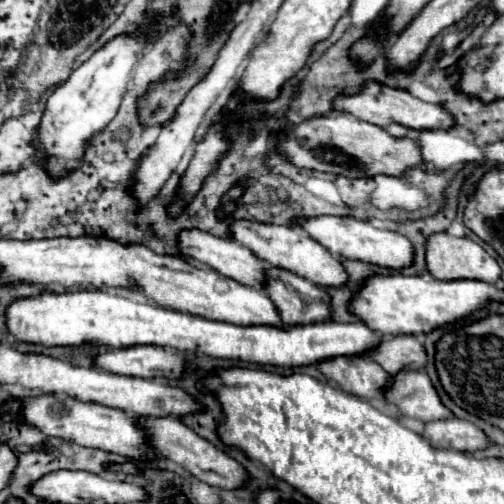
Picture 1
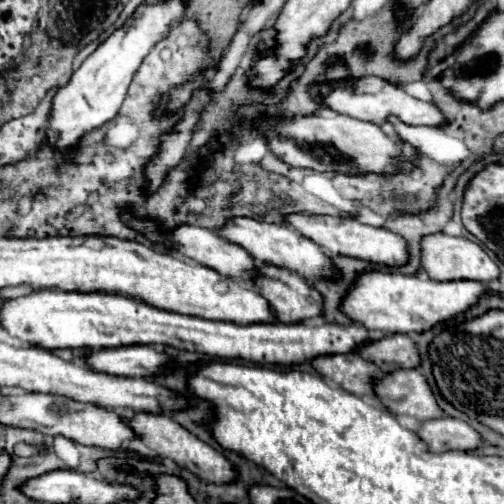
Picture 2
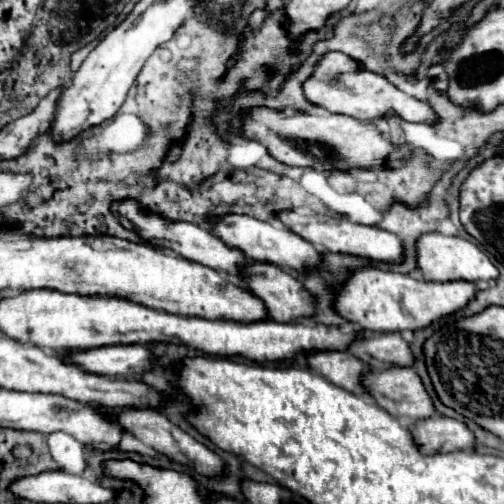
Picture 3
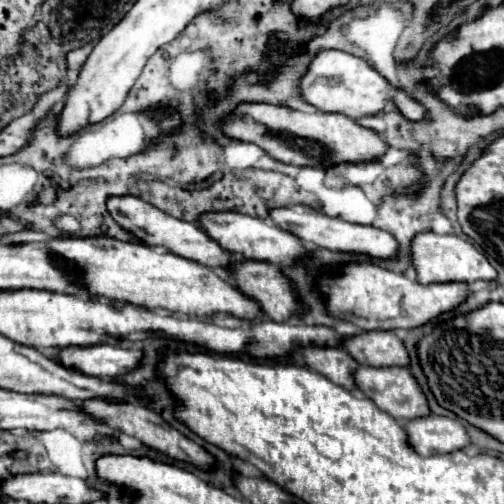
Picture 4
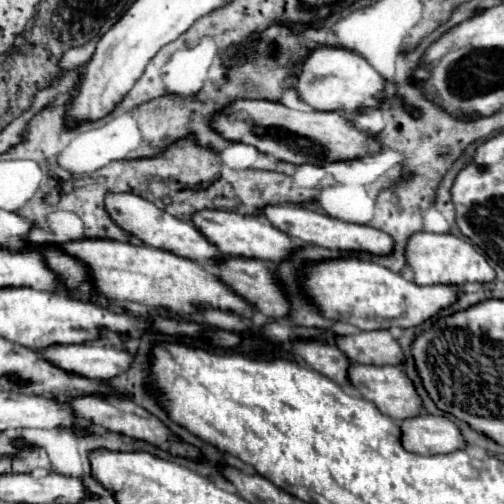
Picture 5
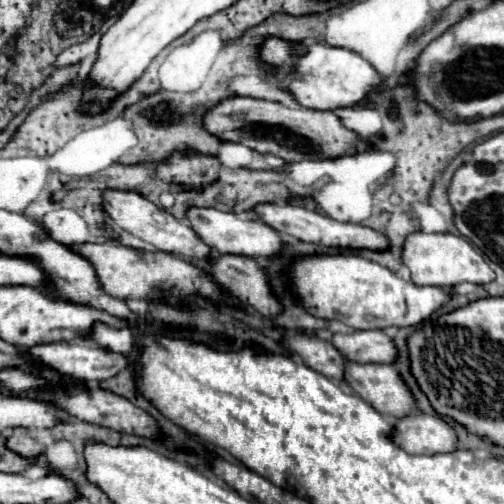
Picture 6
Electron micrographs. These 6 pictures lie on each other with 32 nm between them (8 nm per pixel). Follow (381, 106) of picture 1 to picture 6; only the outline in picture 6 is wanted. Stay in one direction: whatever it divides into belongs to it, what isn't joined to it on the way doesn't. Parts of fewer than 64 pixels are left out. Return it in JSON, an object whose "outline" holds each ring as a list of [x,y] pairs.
{"outline":[[[266,36],[260,44],[260,62],[272,66],[288,82],[286,90],[298,104],[312,110],[334,110],[354,106],[366,98],[368,90],[380,84],[378,72],[358,52],[336,48],[326,42],[306,46],[302,42],[288,42],[278,36]]]}

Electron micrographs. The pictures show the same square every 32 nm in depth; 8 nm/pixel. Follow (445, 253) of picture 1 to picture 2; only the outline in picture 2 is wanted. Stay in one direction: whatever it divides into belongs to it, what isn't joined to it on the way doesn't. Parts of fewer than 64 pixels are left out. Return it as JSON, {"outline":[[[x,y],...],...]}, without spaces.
{"outline":[[[442,232],[432,234],[432,236],[424,236],[424,240],[420,242],[420,250],[422,250],[422,270],[428,274],[430,280],[476,280],[476,282],[490,282],[496,280],[500,276],[498,266],[490,260],[490,256],[476,244],[470,242],[466,238],[454,238],[454,236],[446,236]]]}

